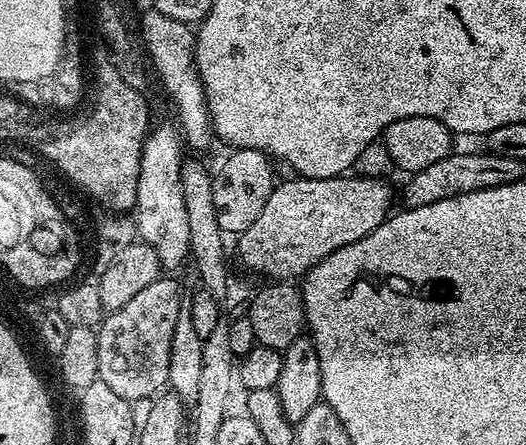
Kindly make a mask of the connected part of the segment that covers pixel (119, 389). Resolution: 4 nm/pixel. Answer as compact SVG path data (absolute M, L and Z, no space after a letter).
M162 276L150 286L146 286L141 293L130 298L118 311L105 315L97 329L98 378L106 382L106 386L110 387L114 394L119 394L130 402L151 399L168 384L170 342L173 341L178 310L183 299L177 282Z

